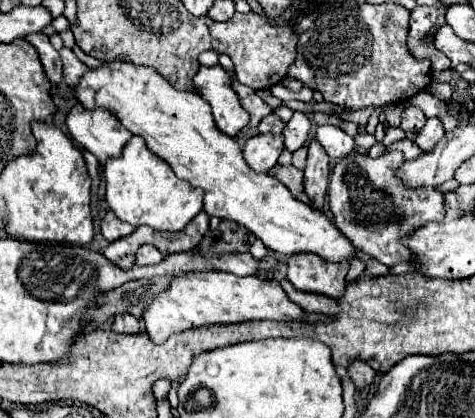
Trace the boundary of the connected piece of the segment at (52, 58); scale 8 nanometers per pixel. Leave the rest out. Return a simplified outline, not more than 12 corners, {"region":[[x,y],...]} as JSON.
{"region":[[32,34],[46,76],[52,84],[62,80],[60,54],[46,34]]}

